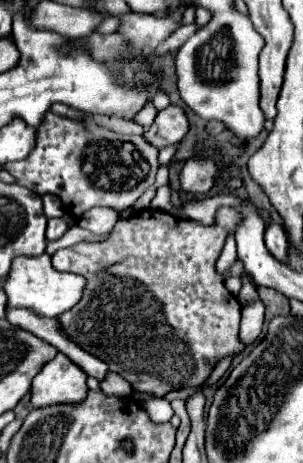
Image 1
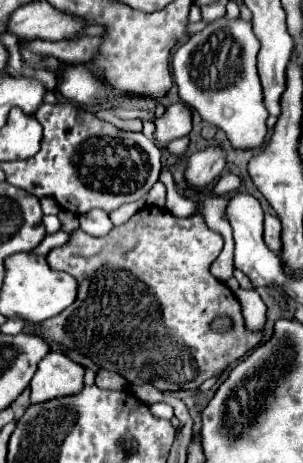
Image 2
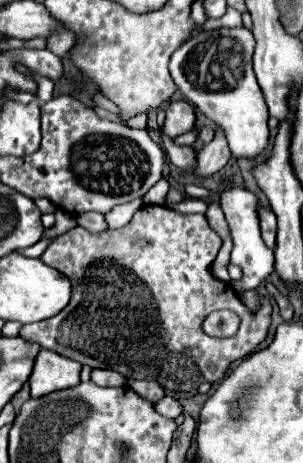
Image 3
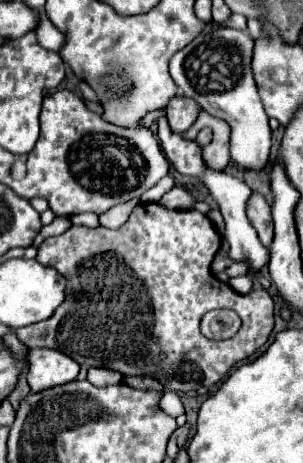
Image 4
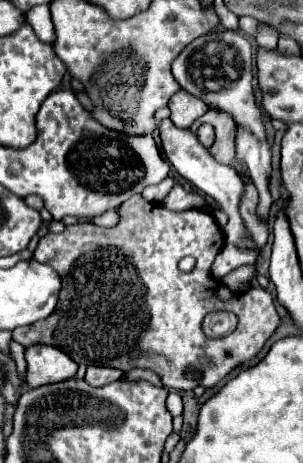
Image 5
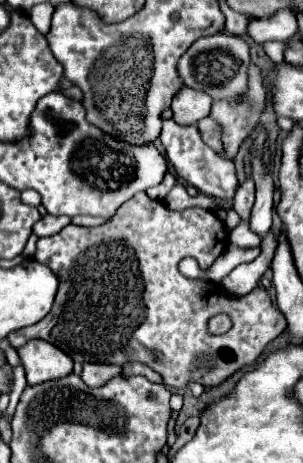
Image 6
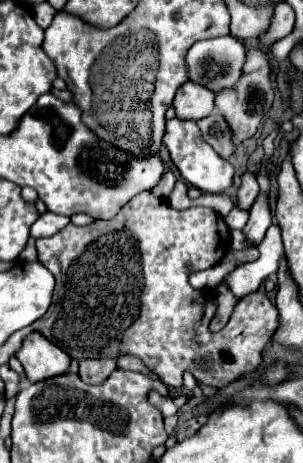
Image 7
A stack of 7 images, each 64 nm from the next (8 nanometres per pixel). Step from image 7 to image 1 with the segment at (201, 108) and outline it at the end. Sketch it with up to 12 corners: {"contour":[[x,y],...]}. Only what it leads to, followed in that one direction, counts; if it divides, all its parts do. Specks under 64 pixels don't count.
{"contour":[[170,104],[156,114],[144,138],[156,148],[180,142],[188,130],[186,112]]}

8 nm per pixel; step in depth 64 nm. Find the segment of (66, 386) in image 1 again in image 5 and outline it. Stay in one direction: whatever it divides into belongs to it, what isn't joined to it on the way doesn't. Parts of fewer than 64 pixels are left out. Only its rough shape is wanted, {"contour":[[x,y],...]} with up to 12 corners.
{"contour":[[52,346],[26,348],[30,388],[68,380],[78,364]]}

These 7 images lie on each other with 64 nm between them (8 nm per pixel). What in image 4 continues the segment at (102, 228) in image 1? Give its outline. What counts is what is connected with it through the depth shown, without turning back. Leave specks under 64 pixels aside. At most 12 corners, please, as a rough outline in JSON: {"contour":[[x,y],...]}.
{"contour":[[92,212],[70,216],[72,224],[98,226],[98,216]]}

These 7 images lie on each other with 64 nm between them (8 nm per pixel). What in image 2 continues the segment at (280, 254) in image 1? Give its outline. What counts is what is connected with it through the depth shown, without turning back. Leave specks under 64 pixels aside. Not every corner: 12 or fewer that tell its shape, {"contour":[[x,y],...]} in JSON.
{"contour":[[264,216],[264,242],[276,254],[282,248],[280,220]]}

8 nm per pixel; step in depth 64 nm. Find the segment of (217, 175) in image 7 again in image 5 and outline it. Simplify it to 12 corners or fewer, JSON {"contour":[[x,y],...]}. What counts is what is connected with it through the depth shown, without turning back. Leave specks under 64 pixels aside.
{"contour":[[160,122],[162,150],[180,176],[228,214],[226,240],[256,248],[238,214],[244,182],[190,128]]}

